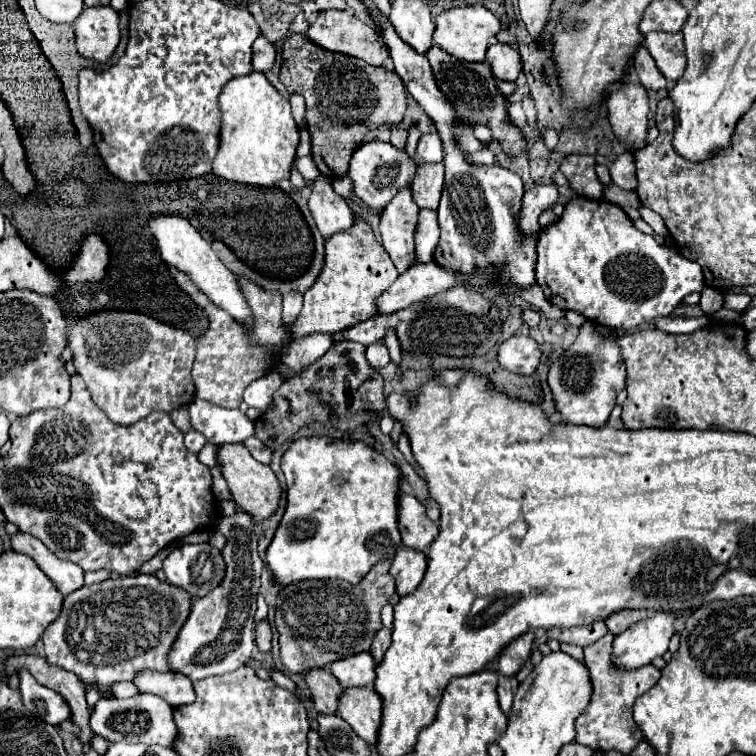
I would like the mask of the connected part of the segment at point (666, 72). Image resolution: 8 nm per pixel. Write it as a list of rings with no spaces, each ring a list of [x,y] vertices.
[[[651,32],[645,36],[645,46],[657,62],[657,68],[669,82],[677,82],[685,72],[685,44],[683,34]]]

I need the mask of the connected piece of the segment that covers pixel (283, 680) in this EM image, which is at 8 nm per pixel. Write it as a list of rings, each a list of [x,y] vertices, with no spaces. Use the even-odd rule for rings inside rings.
[[[273,669],[271,671],[271,679],[278,686],[280,686],[294,694],[297,694],[295,683],[288,676],[284,675],[282,672]]]

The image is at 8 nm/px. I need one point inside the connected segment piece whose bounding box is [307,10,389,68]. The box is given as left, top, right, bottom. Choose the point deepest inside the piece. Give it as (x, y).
(334, 30)

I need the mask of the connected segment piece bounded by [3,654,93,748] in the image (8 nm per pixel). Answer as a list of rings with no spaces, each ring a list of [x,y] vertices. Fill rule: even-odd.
[[[29,654],[9,656],[7,660],[3,660],[3,666],[5,666],[3,674],[7,678],[11,678],[13,674],[19,674],[21,670],[29,670],[39,684],[59,692],[67,700],[71,708],[71,720],[81,728],[79,740],[87,748],[89,740],[93,738],[93,732],[89,728],[89,706],[85,702],[85,688],[73,672],[67,672],[63,668],[51,668],[45,658],[29,656]]]

